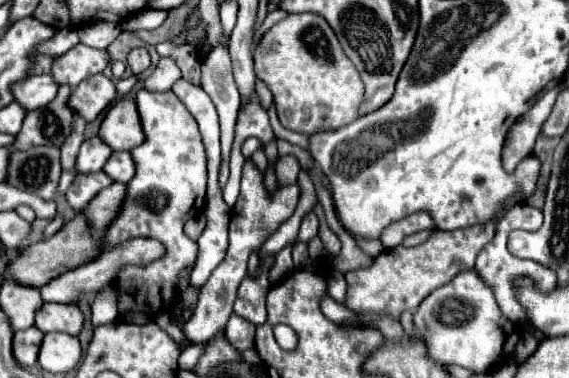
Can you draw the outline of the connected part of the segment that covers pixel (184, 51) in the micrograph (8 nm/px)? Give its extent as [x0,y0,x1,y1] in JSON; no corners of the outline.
[156,41,201,86]

